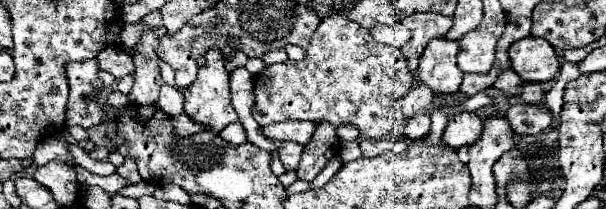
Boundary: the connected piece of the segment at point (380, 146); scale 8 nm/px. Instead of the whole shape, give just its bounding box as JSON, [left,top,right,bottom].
[359,138,407,158]

